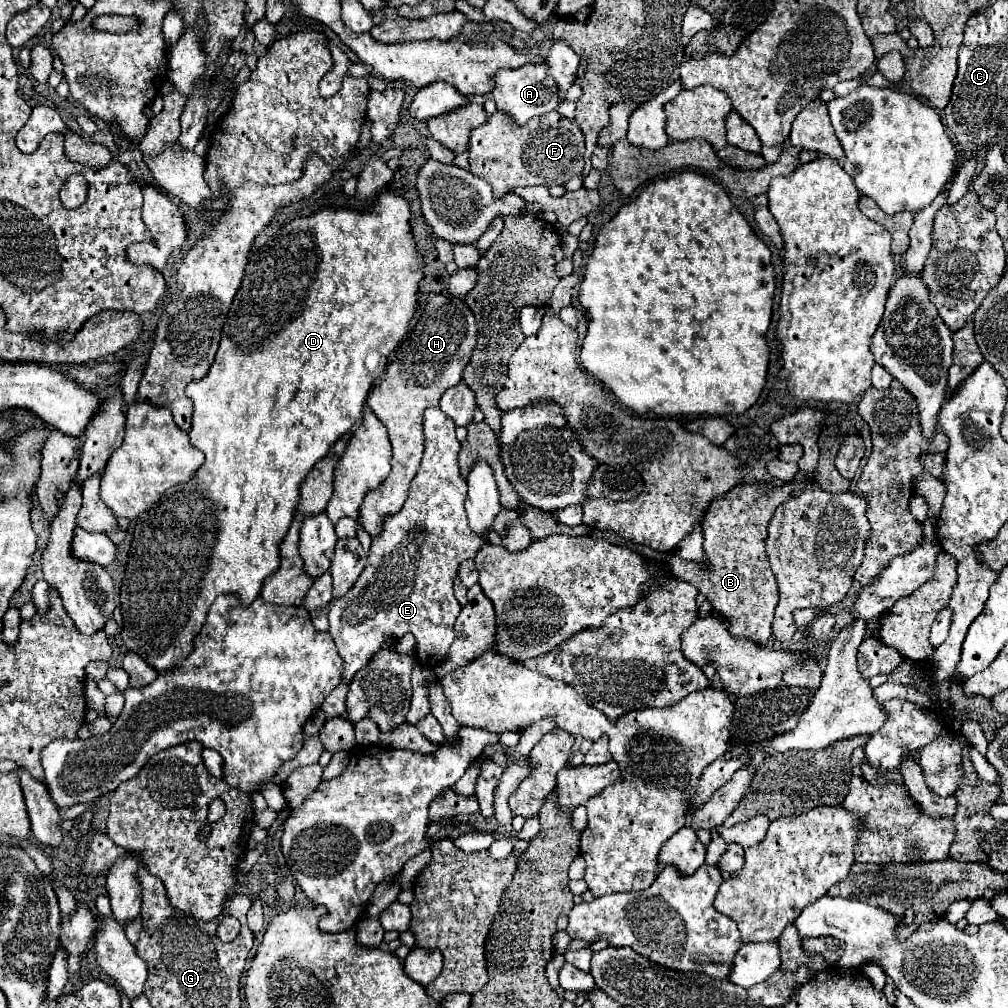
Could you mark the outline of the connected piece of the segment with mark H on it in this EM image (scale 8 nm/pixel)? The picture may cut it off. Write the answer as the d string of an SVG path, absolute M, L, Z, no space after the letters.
M447 292L433 294L429 296L429 302L423 308L415 328L391 354L387 370L381 376L379 384L369 392L367 406L387 428L393 446L391 474L381 484L381 488L369 490L365 494L365 500L359 508L359 518L371 536L377 536L381 532L385 514L395 514L401 510L423 454L423 412L427 408L439 406L443 392L459 384L459 380L463 378L461 372L469 364L469 358L473 354L475 340L475 318L467 304Z

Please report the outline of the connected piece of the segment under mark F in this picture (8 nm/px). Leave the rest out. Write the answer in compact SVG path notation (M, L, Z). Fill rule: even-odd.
M557 110L529 120L525 126L513 124L509 116L495 112L489 120L471 130L469 140L469 162L471 172L485 178L493 186L493 194L501 198L519 186L553 186L565 184L583 170L585 140L577 124L567 120Z

